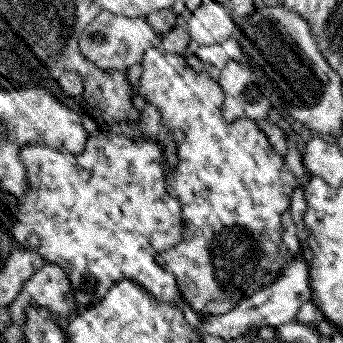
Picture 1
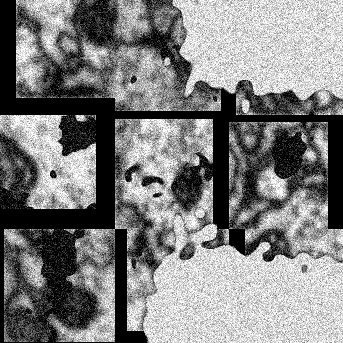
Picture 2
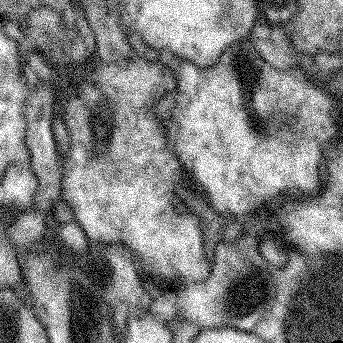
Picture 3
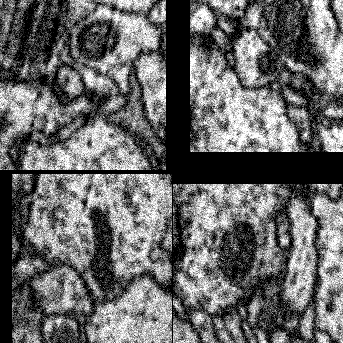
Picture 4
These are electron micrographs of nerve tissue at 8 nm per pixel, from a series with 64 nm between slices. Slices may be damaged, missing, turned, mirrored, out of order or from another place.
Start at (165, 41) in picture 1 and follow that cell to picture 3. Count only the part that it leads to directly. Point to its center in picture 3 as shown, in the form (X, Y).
(164, 307)

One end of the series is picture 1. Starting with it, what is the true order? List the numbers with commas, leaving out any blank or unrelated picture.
1, 4, 3, 2

